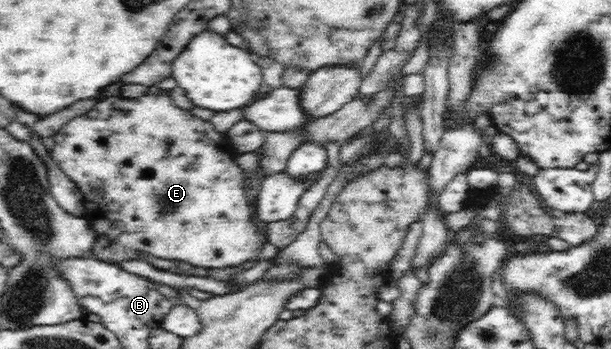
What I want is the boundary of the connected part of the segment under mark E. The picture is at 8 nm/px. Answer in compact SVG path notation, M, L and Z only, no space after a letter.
M149 86L147 92L136 98L128 98L122 95L111 96L100 100L91 110L83 115L77 116L64 124L58 132L53 135L54 143L51 156L53 160L62 168L62 171L78 186L82 192L84 203L84 213L82 216L90 222L90 227L94 228L96 241L91 250L91 257L103 262L118 264L124 260L145 260L146 256L162 258L165 260L178 259L184 263L190 263L194 267L212 269L217 267L234 267L248 261L256 259L262 245L267 242L264 236L256 233L256 226L250 218L250 204L248 194L244 188L246 173L235 162L232 155L232 148L226 134L214 130L212 123L206 122L193 116L174 104L170 98L168 90L157 86Z

